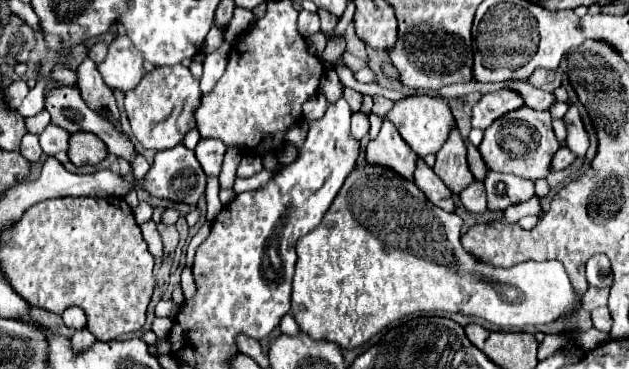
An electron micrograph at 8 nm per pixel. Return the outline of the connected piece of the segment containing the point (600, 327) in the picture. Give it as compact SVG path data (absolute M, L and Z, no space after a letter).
M599 307L599 309L595 309L595 311L591 313L591 317L593 317L593 327L595 327L597 331L603 331L603 333L609 333L609 331L611 331L611 323L613 323L613 319L611 319L607 307Z

